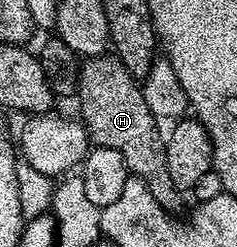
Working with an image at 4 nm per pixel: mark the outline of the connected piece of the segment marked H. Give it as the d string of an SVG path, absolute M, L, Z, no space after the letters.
M114 54L90 56L79 69L78 99L79 111L83 114L79 115L90 142L96 147L117 149L117 153L125 157L128 172L147 184L161 209L178 216L183 207L184 192L175 187L169 177L169 165L165 161L167 141L164 132L159 132L160 124L155 115L149 113L149 105L145 105L142 86L132 77L129 69L125 69Z

